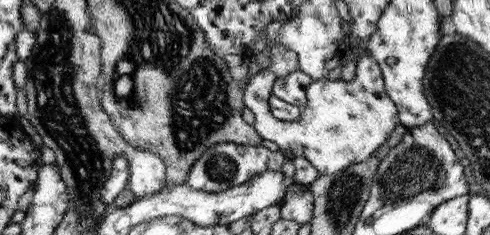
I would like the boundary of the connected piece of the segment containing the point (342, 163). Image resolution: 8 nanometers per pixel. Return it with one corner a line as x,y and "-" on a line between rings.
367,50
357,61
357,71
354,79
350,81
329,81
328,78
314,80
307,88
307,105
302,109
297,121
280,121
272,116
269,107
269,88
274,82
274,73
270,68
260,67
248,81
244,89
244,102
246,107
252,111
256,119
254,125
264,140
274,142
290,157
304,157
316,167
320,175
332,175
350,165
362,163
370,158
393,133
396,124
399,123
399,114
395,104
390,100
385,91
385,82
381,70
378,68
376,59

